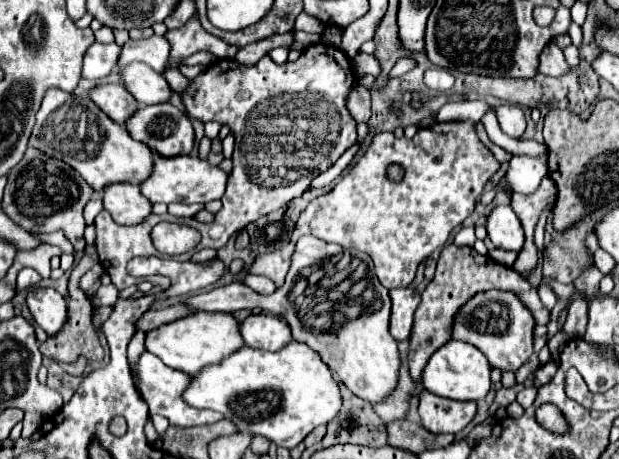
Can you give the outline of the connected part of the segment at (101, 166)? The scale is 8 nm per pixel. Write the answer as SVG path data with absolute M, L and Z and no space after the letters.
M51 89L37 111L29 145L71 165L97 193L111 183L141 185L153 173L153 151L127 135L127 129L107 117L87 95Z

